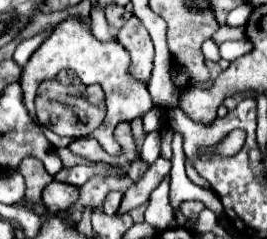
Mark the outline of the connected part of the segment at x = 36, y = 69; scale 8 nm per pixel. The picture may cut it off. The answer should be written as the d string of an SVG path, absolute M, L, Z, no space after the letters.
M68 17L56 25L56 29L50 33L50 37L34 51L34 55L30 57L30 61L22 69L20 85L24 91L24 105L28 107L30 117L36 121L34 106L38 85L44 79L52 79L62 69L74 71L82 79L82 83L98 83L106 95L106 117L104 117L104 123L93 133L93 137L110 155L118 155L120 145L112 137L114 127L120 121L132 121L134 117L138 117L138 113L146 113L154 107L146 85L134 81L128 75L128 67L130 67L130 55L118 41L98 41L92 35L90 25L86 25L78 17Z

